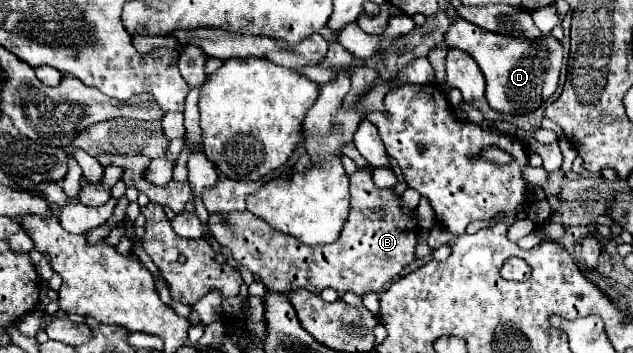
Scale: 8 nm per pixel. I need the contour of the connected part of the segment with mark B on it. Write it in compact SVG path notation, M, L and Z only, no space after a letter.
M365 165L351 175L351 213L341 237L333 245L317 245L317 249L309 249L307 245L301 245L301 241L293 241L287 233L273 233L265 221L249 211L211 213L209 229L219 245L225 245L233 253L237 263L259 277L269 291L277 293L287 293L289 289L321 293L325 287L331 287L337 291L339 299L343 299L347 291L363 297L365 293L383 291L407 265L417 261L417 211L403 209L403 201L399 211L395 189L377 189L371 165Z

